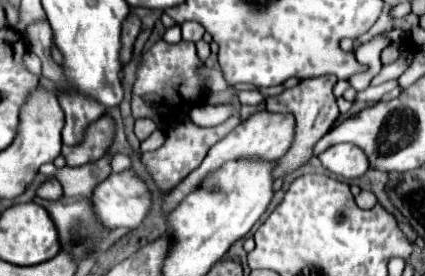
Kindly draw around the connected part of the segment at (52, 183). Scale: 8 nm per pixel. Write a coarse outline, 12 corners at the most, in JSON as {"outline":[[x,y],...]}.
{"outline":[[56,178],[38,186],[36,194],[44,200],[60,198],[62,186]]}

